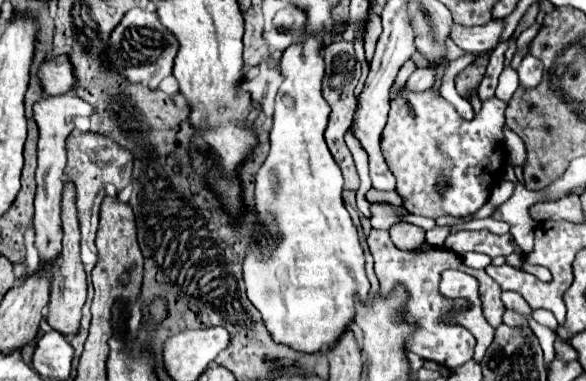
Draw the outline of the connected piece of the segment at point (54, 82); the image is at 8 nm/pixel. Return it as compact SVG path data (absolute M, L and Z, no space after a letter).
M68 56L46 58L38 68L38 78L44 94L52 94L52 96L70 92L76 82Z

